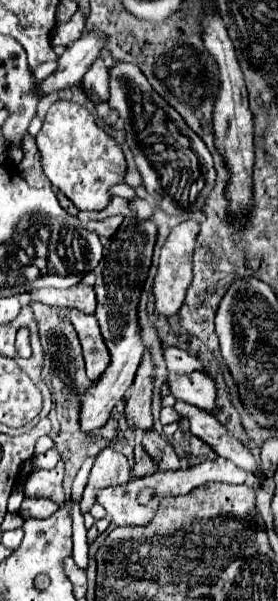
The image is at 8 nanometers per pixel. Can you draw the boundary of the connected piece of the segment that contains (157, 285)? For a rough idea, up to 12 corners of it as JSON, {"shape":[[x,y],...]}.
{"shape":[[197,221],[169,233],[153,303],[159,315],[175,315],[191,283]]}

